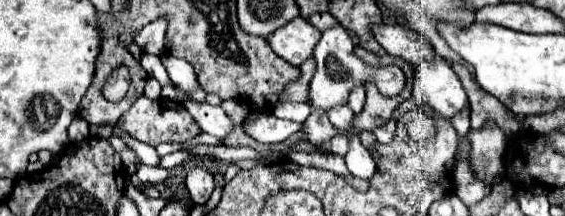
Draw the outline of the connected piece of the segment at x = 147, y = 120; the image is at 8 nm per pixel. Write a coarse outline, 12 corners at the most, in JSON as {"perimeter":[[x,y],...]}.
{"perimeter":[[141,95],[115,127],[153,147],[201,129],[181,103]]}

